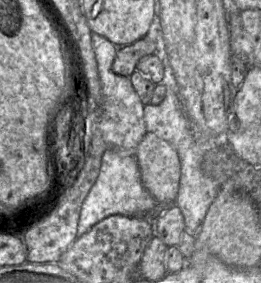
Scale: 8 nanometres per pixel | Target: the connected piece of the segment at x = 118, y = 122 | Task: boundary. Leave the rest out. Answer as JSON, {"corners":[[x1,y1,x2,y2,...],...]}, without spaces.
{"corners":[[92,32,92,46,97,61,99,79,101,83,102,97,100,104,96,106,96,110,89,110,90,118,98,123,98,128,105,142,105,151,101,160,101,167,96,182,90,189,85,198,78,221,77,237,82,236,90,230,98,222,112,215,124,216,144,216,153,221,157,216,164,213,167,206,159,205,157,201,144,188,140,169,137,161,137,149,139,143,147,133,144,120,144,105,142,104,138,94,136,93,129,77,117,75,112,70,112,65,116,57,118,47,103,36]]}

